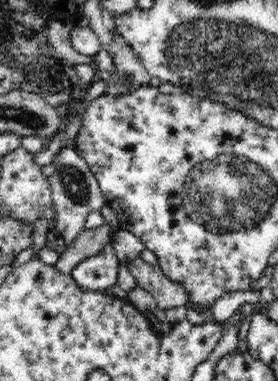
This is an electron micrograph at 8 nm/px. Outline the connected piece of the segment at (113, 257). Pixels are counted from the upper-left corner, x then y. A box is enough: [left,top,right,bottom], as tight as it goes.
[71,243,120,293]

